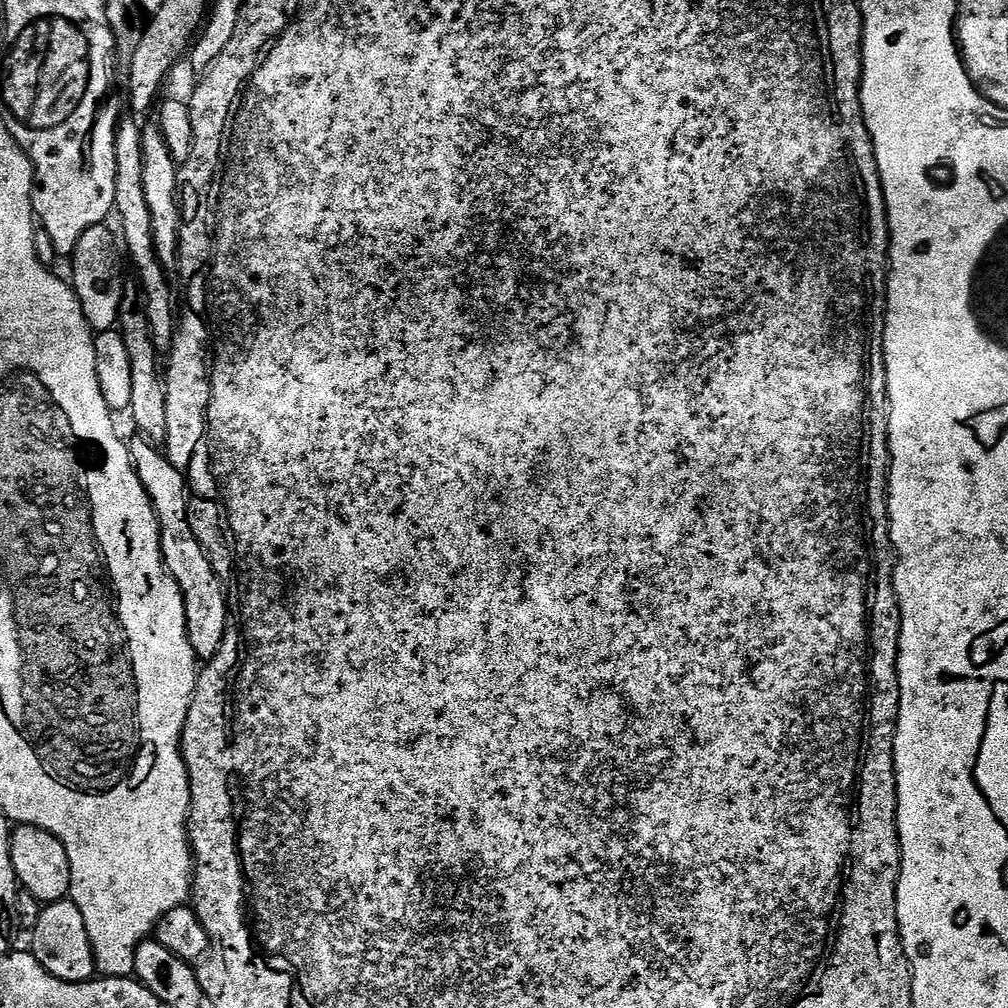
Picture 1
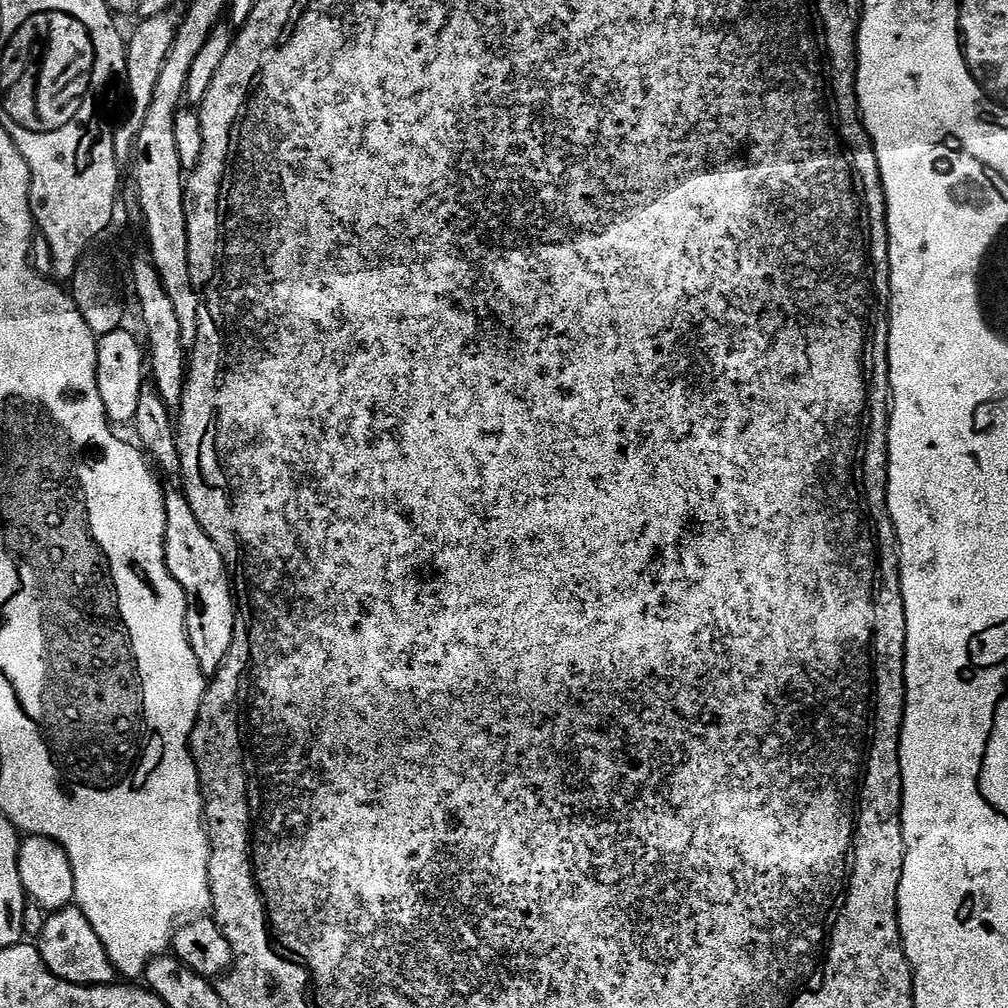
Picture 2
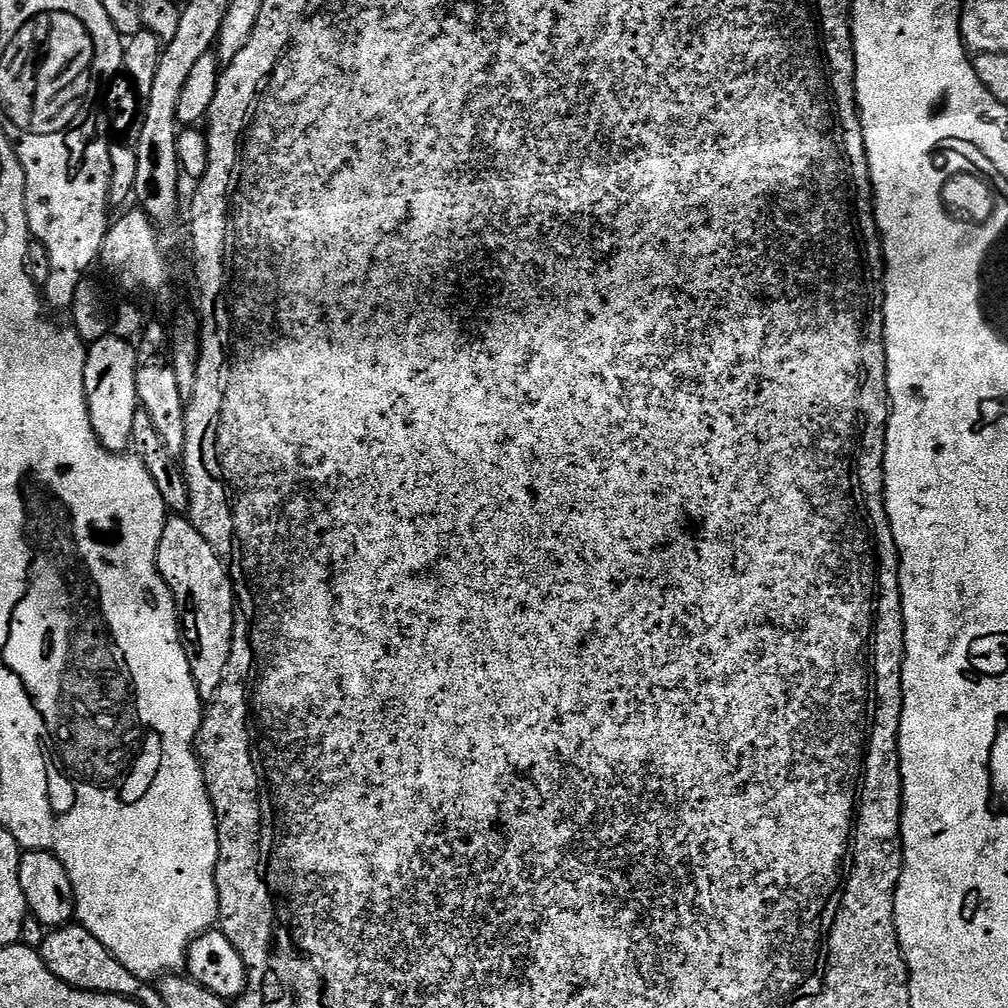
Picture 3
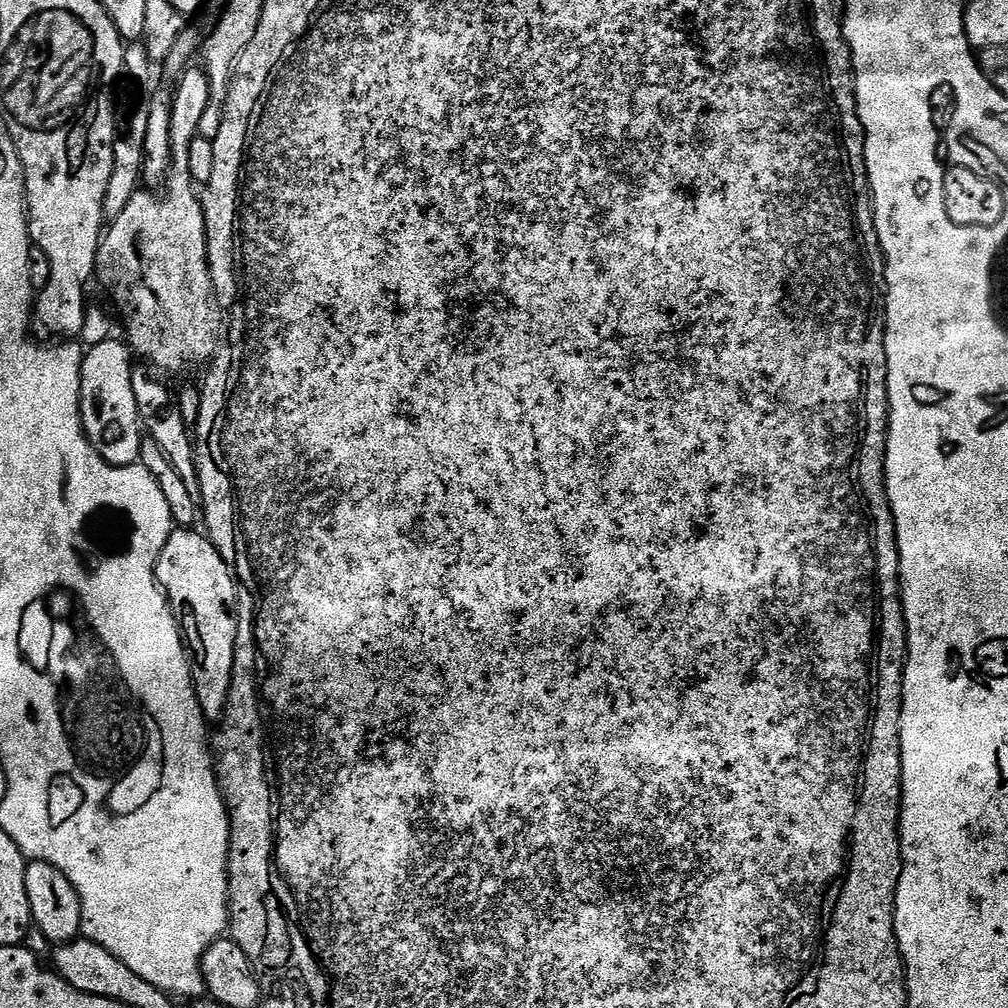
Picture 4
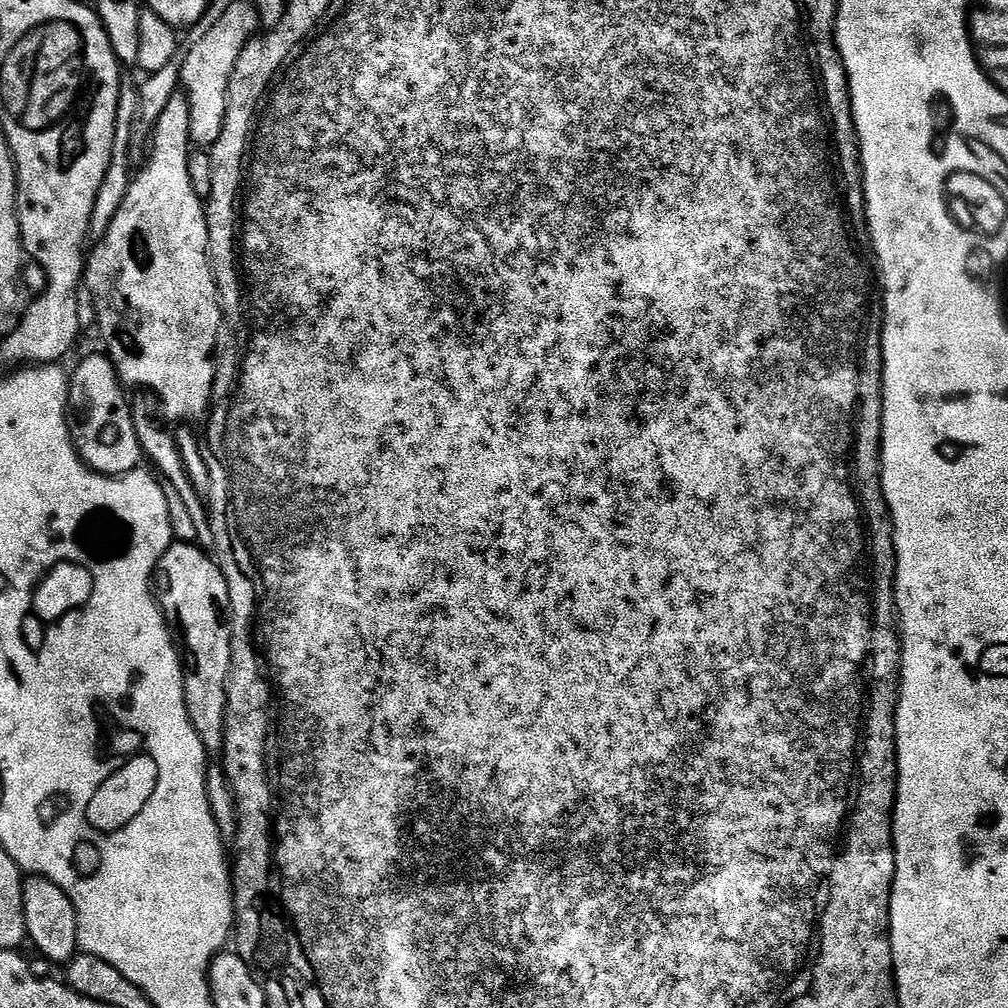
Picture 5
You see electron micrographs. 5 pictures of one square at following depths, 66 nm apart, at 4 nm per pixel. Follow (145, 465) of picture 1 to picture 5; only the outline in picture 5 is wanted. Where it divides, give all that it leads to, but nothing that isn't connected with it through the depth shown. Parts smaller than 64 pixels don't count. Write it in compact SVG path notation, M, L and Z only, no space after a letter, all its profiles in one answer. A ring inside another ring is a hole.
M174 542L166 550L166 554L160 560L159 571L164 572L164 600L162 596L162 611L164 619L178 633L179 643L182 645L182 663L184 670L184 693L186 694L186 710L190 714L190 722L194 722L194 730L198 730L198 738L202 738L205 748L208 749L208 755L212 758L223 757L224 739L227 736L227 710L228 710L228 675L232 669L232 603L230 602L230 590L228 589L228 579L222 574L219 563L215 559L212 560L205 549L196 544L185 544L183 542Z

